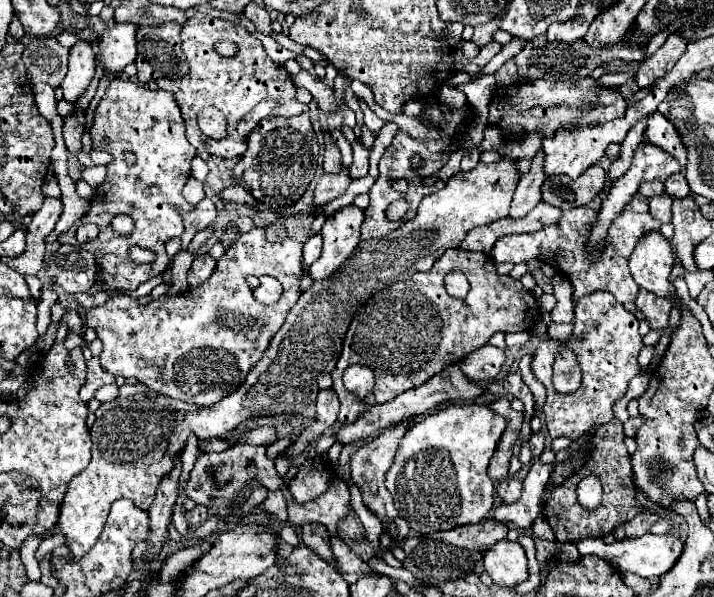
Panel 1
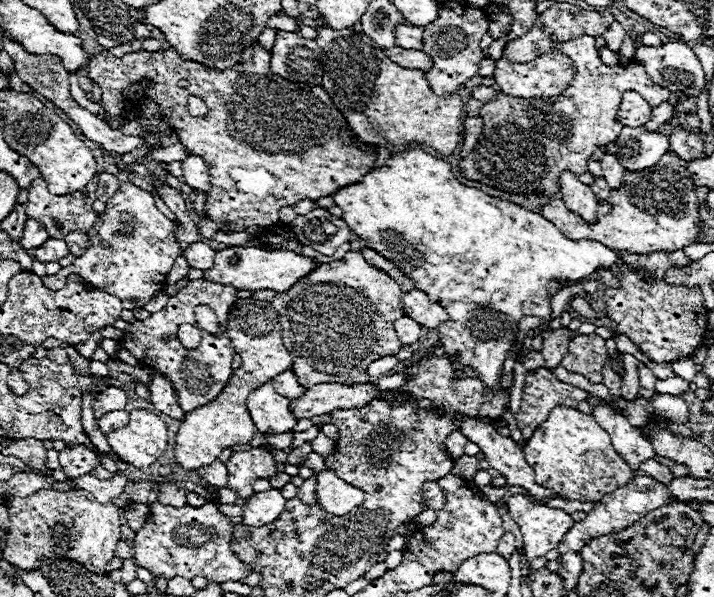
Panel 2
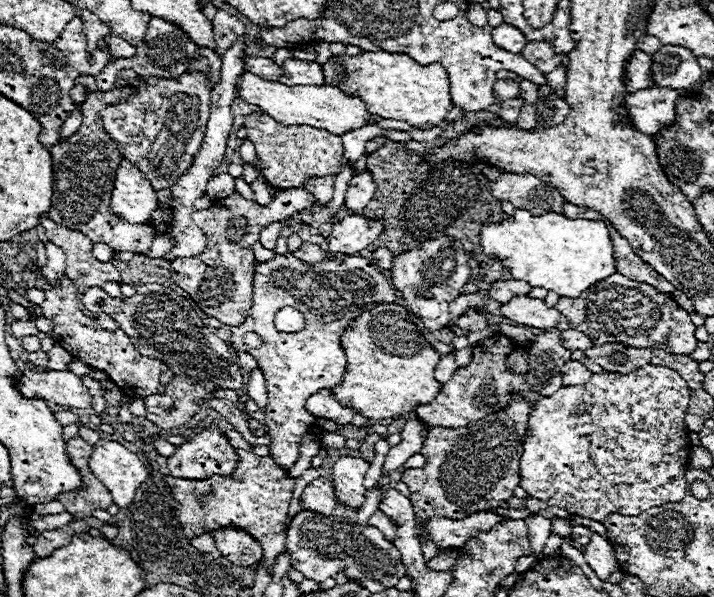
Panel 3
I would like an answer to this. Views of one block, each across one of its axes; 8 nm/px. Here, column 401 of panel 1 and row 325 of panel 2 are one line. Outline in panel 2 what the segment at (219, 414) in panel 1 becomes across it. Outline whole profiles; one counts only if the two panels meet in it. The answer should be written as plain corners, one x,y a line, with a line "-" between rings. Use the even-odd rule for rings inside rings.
240,298
230,314
228,314
228,324
226,324
226,336
232,340
234,350
240,354
242,364
240,368
232,374
230,382
226,384
226,390
214,398
214,402
200,406
192,410
178,434
176,434
176,446
174,446
174,456
176,462
186,468
186,470
196,470
198,466
206,466
214,462
224,448
232,448
234,444
250,444
254,434
258,432
252,416
246,406
246,398
252,390
262,386
264,382
274,380
274,376
292,370
292,356
282,344
282,328
278,322
278,314
270,302
264,300
254,300
254,298

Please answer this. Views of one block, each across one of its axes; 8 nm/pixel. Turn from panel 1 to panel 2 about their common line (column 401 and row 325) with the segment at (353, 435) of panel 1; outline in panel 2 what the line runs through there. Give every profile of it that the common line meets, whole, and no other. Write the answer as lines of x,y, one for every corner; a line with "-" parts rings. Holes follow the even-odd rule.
408,316
396,320
394,328
396,328
396,334
398,334
400,342
404,342
408,346
414,344
414,342
418,342
420,336
422,336
422,326
418,322
414,322
412,318
408,318

